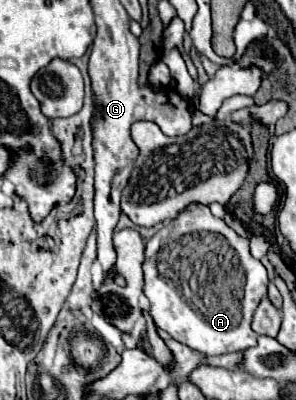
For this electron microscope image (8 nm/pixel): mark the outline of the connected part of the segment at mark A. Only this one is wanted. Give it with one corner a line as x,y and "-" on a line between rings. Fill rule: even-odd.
188,207
188,211
182,211
176,219
168,221
164,229
146,241
144,295
150,301
150,315
156,327
164,329
172,339
202,355
246,351
256,345
258,335
252,331
250,323
260,299
266,293
266,287
266,269
250,255
248,239
240,237
222,219
214,217
208,207

